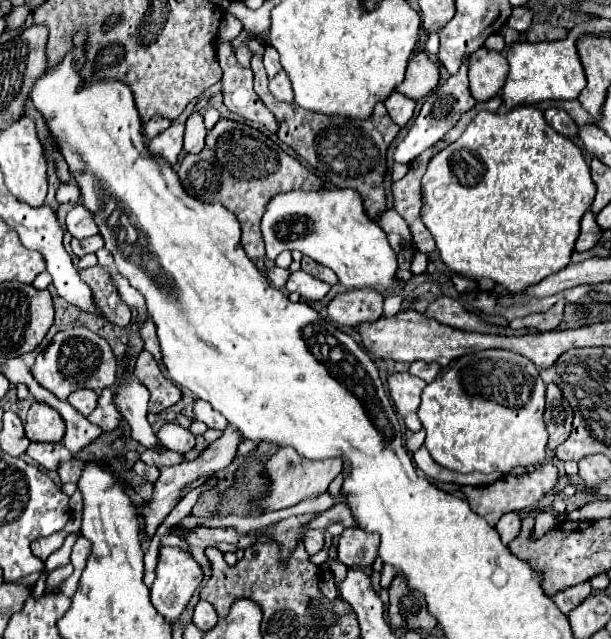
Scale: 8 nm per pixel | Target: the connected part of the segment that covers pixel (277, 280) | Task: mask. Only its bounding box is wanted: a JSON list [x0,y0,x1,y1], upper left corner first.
[264,267,288,289]

